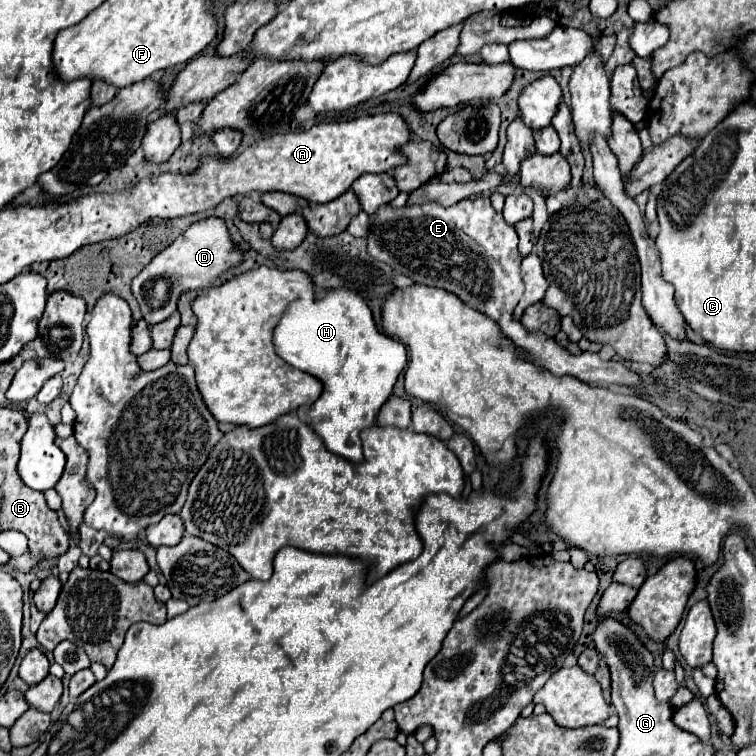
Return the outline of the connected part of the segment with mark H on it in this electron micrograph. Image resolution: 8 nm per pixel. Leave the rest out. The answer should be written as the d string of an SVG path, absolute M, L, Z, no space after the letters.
M348 290L326 292L324 298L314 302L292 302L276 326L274 338L278 356L314 374L324 386L314 404L298 410L300 420L322 438L332 454L354 464L364 462L360 432L376 424L382 404L386 404L406 366L406 348L380 332L362 296Z

